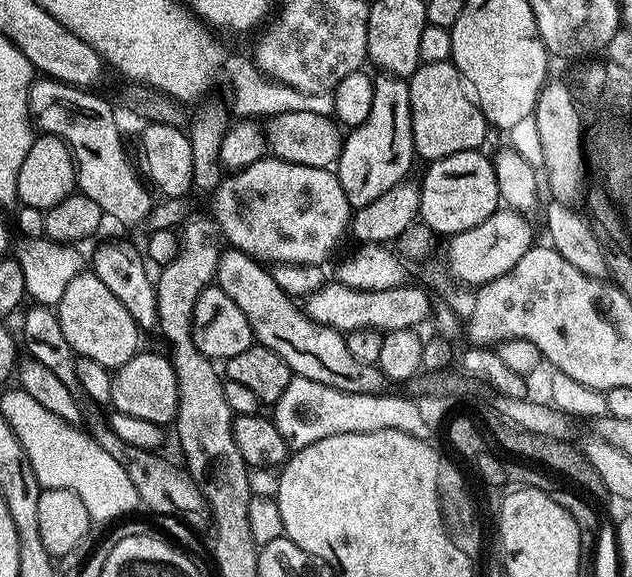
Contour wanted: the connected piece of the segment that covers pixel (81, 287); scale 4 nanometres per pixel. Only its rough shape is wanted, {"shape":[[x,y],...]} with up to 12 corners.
{"shape":[[91,271],[55,306],[77,357],[116,371],[139,351],[127,307]]}

